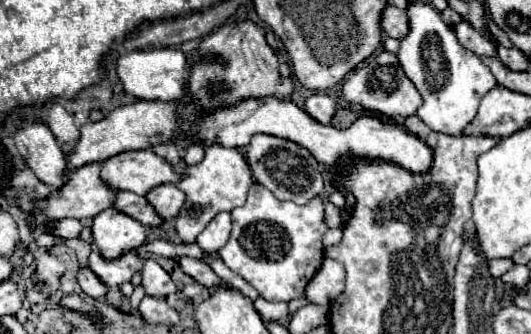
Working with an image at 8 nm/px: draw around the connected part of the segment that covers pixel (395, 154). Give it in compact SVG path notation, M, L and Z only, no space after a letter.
M261 98L261 100L245 100L241 106L233 106L233 110L217 110L215 114L207 114L201 120L201 132L199 140L203 144L223 144L223 146L247 146L249 140L263 132L279 138L293 140L301 146L305 146L319 162L325 162L327 168L333 168L339 158L345 158L351 154L351 158L383 158L389 162L395 162L411 172L425 172L431 168L431 154L423 140L419 140L415 134L409 134L399 124L381 122L375 116L361 116L351 128L337 130L333 126L321 126L319 122L313 122L299 106L295 106L291 100L277 100L277 98Z

